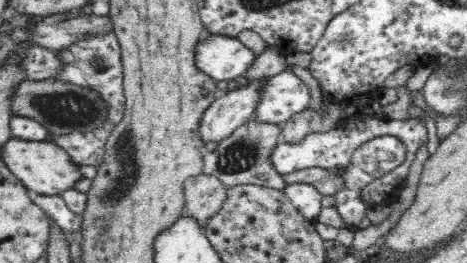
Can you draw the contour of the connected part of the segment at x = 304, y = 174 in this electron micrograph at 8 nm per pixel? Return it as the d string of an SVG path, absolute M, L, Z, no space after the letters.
M321 167L304 168L282 177L285 185L309 184L315 187L322 196L334 196L343 188L343 179L339 174L333 174Z

